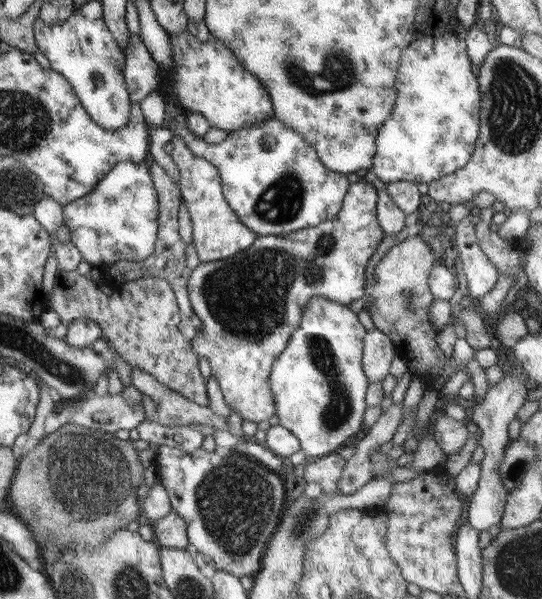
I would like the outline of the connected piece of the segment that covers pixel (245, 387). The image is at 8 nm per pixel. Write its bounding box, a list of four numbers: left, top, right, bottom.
[187,179,386,423]

